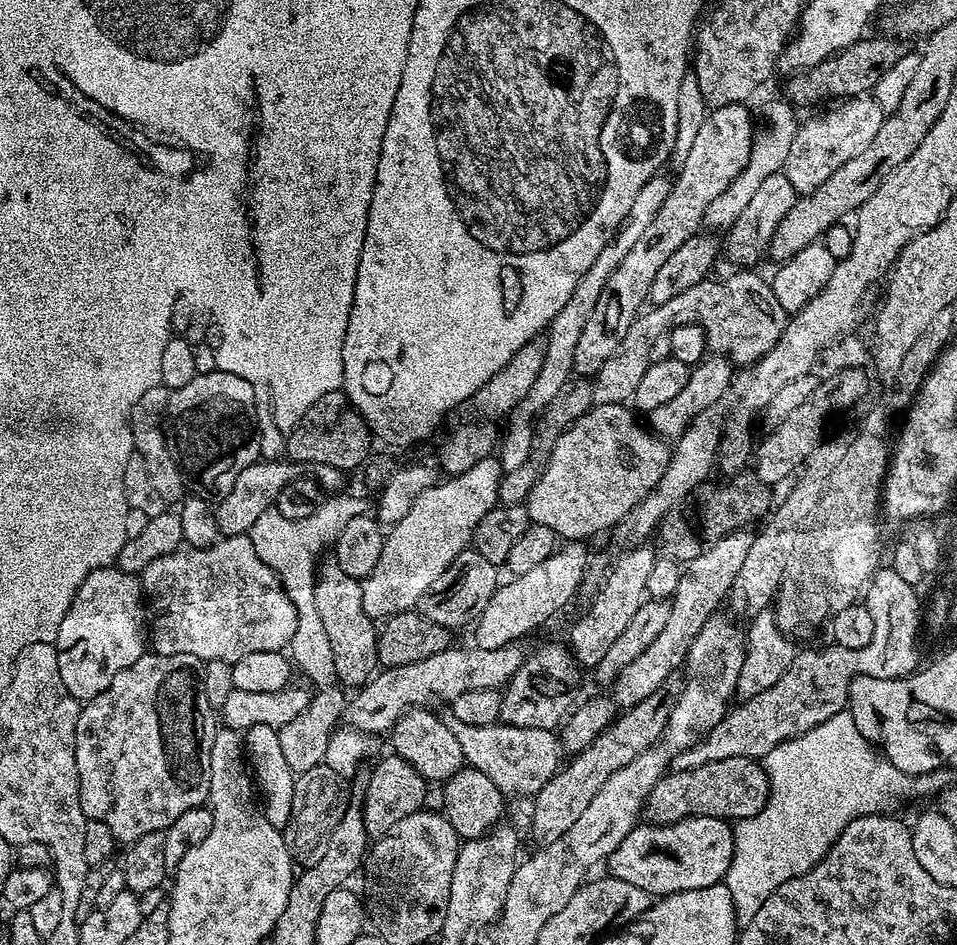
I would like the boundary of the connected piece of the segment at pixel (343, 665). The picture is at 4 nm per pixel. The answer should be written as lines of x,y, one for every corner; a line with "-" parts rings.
335,564
321,567
315,586
315,609
325,627
326,638
334,655
337,681
341,685
363,687
379,667
377,658
378,628
375,619
368,616
362,606
363,583
346,574

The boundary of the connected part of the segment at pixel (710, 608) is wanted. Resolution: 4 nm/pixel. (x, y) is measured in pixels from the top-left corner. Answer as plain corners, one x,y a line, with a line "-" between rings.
748,530
726,534
726,538
718,538
714,546
693,556
683,565
678,588
670,597
672,609
666,627
658,633
654,642
650,642
650,646
646,646
646,650
642,650
642,654
638,654
638,658
634,658
634,662
630,662
630,666
617,674
610,685
613,701
608,696
596,696
593,700
586,701
580,709
577,707
563,721
558,739
565,753
575,754
590,746
590,742
594,742
594,738
598,738
598,734
602,734
616,719
618,709
632,708
642,702
642,698
650,698
650,694
665,687
663,684
671,678
672,672
679,673
683,669
690,646
694,646
694,638
698,638
698,630
702,630
708,619
721,609
720,603
729,599
734,578
738,578
738,570
742,570
742,561
750,550
752,537
753,533

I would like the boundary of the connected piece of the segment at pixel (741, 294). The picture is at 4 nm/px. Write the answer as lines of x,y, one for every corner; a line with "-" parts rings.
736,270
733,276
728,276
725,280
713,280
707,278
698,282
697,285
690,286
688,290
683,290
682,294
664,302
662,305
649,307
641,311
640,315
630,322
622,342
618,345
618,350
602,362
602,366
591,377
592,402
598,404
623,404
631,401
642,380
646,365
652,359
651,343
659,335
669,333
680,324
697,324
702,326
702,330
708,339
708,352
717,356
727,356
733,365
748,364
755,365
756,361
762,359
767,352
775,346
778,338
784,332
784,328
789,322
789,313
782,310
782,302
774,298
774,290
767,279
759,276
756,270

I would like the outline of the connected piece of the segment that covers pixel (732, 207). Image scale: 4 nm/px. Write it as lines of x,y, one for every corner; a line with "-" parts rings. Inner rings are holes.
778,98
777,100
774,104
774,111
766,118
770,124
762,129
759,127
753,133
750,158
747,160
747,164
741,174
738,174
734,182
722,194
714,198
710,206
706,208
706,214
703,215
703,225
707,229
728,229
751,201
751,197
755,195
755,191
757,191
765,178
774,175
776,172
783,171
786,158
790,154
791,143
794,142
794,135
797,134
800,120
796,118
795,112
797,111
791,105
788,105
783,99

